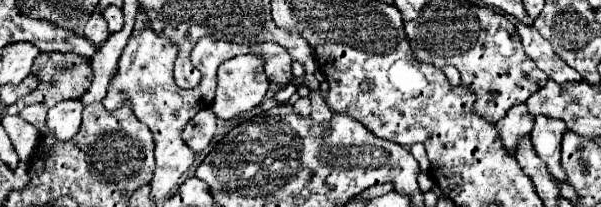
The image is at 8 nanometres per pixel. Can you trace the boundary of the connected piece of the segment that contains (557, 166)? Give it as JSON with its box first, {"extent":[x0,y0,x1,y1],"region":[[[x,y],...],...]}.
{"extent":[531,115,567,183],"region":[[[537,115],[535,117],[535,125],[531,131],[531,141],[533,147],[537,151],[537,155],[547,163],[549,171],[555,175],[555,179],[567,183],[567,175],[561,167],[561,139],[567,127],[563,127],[563,123],[559,123],[559,119],[547,119],[545,115]]]}

